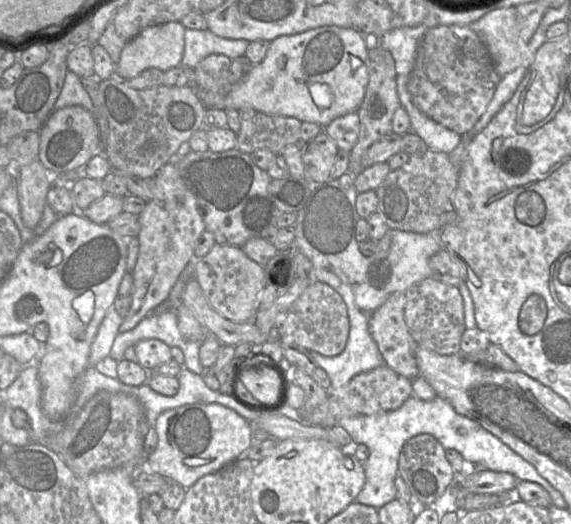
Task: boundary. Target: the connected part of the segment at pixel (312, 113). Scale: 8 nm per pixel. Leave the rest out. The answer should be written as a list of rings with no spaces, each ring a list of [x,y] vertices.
[[[322,26],[294,35],[279,36],[271,41],[265,58],[259,64],[251,65],[249,67],[246,65],[246,73],[243,75],[243,78],[238,83],[233,85],[230,93],[224,100],[224,110],[240,110],[241,108],[252,108],[256,111],[263,112],[269,115],[294,117],[301,122],[313,122],[325,128],[334,119],[358,111],[364,99],[368,81],[368,48],[366,45],[365,36],[355,28]]]

